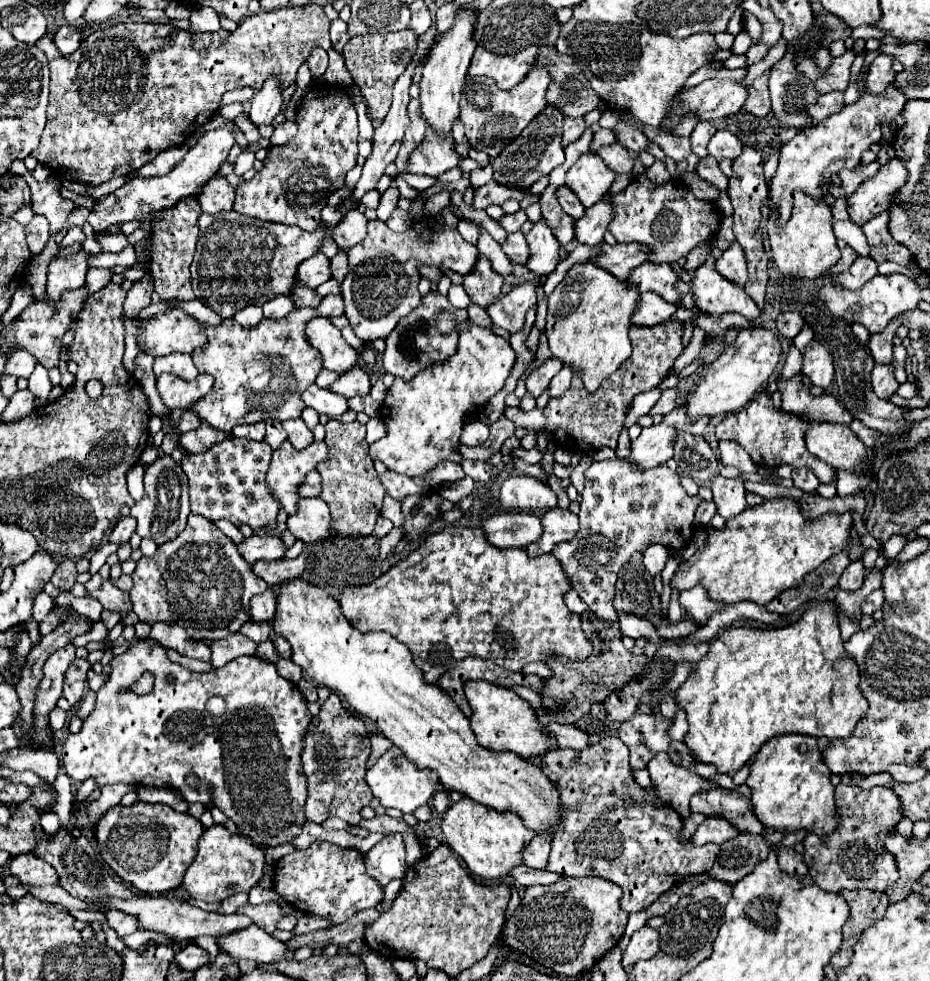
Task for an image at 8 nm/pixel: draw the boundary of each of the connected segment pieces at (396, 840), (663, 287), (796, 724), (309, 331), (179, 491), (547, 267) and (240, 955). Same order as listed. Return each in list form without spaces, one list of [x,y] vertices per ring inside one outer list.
[[[400,833],[386,835],[380,843],[376,843],[366,855],[366,871],[372,879],[380,883],[380,887],[386,887],[392,879],[402,879],[406,873],[406,851],[404,841]]]
[[[642,263],[626,279],[626,283],[632,283],[640,293],[656,291],[658,295],[668,299],[668,303],[678,303],[680,301],[680,293],[674,289],[676,281],[678,281],[678,275],[666,263],[662,263],[662,265]]]
[[[820,603],[810,607],[796,625],[782,629],[730,627],[720,631],[716,639],[712,639],[706,657],[696,663],[690,677],[676,691],[674,701],[686,711],[690,729],[684,743],[696,761],[714,765],[720,775],[730,775],[744,767],[768,739],[778,735],[800,733],[810,737],[848,739],[868,709],[858,681],[856,663],[846,655],[838,631],[836,607],[834,603]]]
[[[314,317],[306,323],[306,339],[308,343],[320,351],[322,367],[334,373],[346,373],[358,361],[358,351],[352,349],[338,327],[330,323],[326,317]]]
[[[172,457],[156,459],[144,475],[144,497],[134,503],[130,509],[130,517],[138,521],[136,533],[140,537],[152,537],[158,545],[176,539],[176,535],[186,527],[186,519],[190,515],[190,499],[188,499],[188,477],[180,469]]]
[[[538,221],[526,235],[526,241],[530,247],[530,257],[526,267],[532,273],[552,273],[560,263],[558,257],[560,243],[552,235],[552,229],[544,221]]]
[[[250,925],[242,931],[234,931],[228,935],[216,937],[218,949],[228,951],[232,959],[254,959],[256,963],[274,963],[280,959],[292,959],[294,951],[288,951],[286,945],[264,929]]]

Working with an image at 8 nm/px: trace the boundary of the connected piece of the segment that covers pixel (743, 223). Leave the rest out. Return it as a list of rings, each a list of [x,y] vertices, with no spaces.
[[[744,147],[740,157],[736,157],[733,161],[733,175],[729,178],[727,189],[733,206],[734,235],[736,235],[736,241],[742,245],[742,249],[746,253],[746,263],[748,263],[748,281],[744,285],[744,291],[746,291],[746,295],[750,295],[754,299],[754,303],[760,309],[764,307],[766,285],[768,285],[768,255],[764,251],[762,239],[756,235],[756,223],[760,221],[760,205],[768,195],[768,185],[764,181],[762,165],[764,165],[762,153],[752,147]]]

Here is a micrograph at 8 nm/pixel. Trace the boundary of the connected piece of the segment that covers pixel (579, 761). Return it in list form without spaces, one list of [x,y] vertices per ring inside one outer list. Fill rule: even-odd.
[[[604,737],[600,743],[590,745],[582,751],[548,751],[542,759],[544,775],[554,783],[562,797],[562,821],[556,825],[556,831],[552,835],[552,851],[546,869],[562,877],[602,877],[616,883],[624,891],[620,897],[620,907],[626,913],[644,911],[664,891],[676,885],[676,881],[688,875],[710,871],[718,855],[718,845],[714,843],[702,847],[696,847],[692,843],[682,845],[678,841],[682,817],[672,807],[664,805],[652,789],[642,789],[638,783],[634,783],[630,769],[628,747],[618,737]],[[626,797],[632,797],[636,803],[628,805]]]

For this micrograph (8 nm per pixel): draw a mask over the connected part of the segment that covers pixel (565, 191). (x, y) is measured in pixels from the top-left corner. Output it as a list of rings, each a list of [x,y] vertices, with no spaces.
[[[561,186],[556,191],[556,198],[558,199],[562,209],[574,219],[581,218],[586,208],[579,202],[578,198],[568,187]]]

